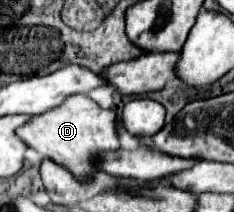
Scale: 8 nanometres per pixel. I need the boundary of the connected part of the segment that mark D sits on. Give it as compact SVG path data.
M79 94L67 98L59 108L33 116L17 134L29 148L35 148L41 156L65 166L79 180L91 180L93 172L97 172L99 154L121 148L115 110L103 110L97 102Z

